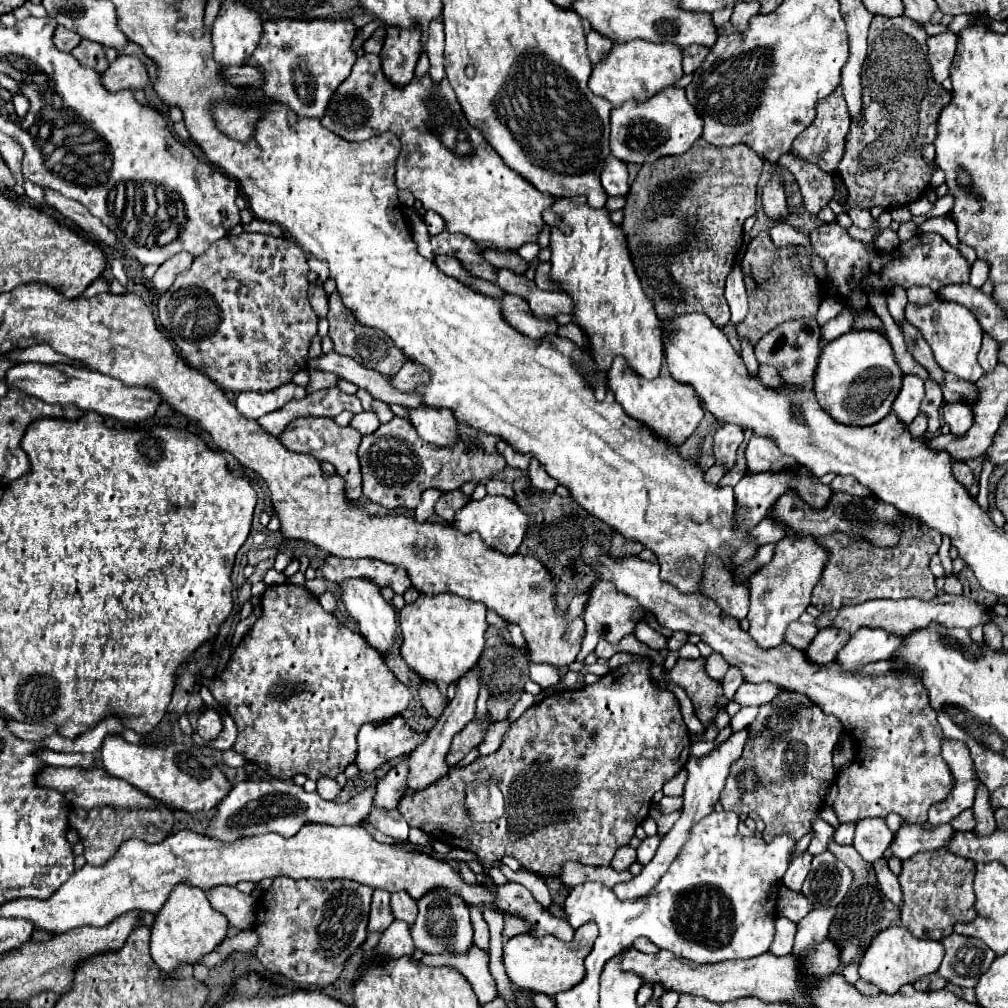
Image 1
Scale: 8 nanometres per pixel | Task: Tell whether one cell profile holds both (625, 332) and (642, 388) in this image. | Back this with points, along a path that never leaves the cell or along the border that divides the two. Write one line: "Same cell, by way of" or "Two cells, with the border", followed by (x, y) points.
Two cells, with the border (607, 387), (607, 372), (617, 356), (625, 357), (628, 365), (638, 375), (642, 375), (646, 379), (652, 380), (660, 375)

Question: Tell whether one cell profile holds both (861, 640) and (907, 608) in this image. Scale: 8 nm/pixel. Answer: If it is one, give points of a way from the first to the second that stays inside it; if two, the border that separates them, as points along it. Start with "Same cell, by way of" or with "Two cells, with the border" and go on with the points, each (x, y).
Two cells, with the border (851, 634), (864, 627), (881, 627), (895, 636), (903, 636)

